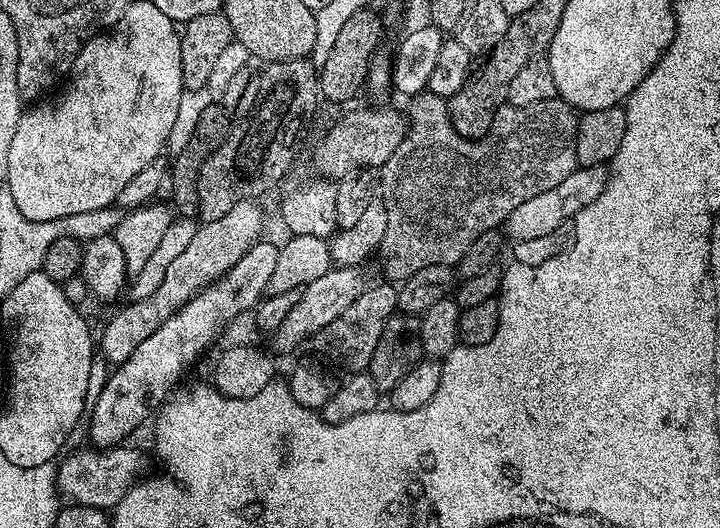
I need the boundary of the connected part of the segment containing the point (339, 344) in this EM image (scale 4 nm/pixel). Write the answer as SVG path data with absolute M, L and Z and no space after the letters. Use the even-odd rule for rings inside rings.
M391 283L376 284L365 287L354 303L330 326L322 326L312 337L311 347L316 347L316 352L324 360L329 360L336 368L345 368L345 373L355 374L363 372L368 367L370 358L374 358L374 346L378 346L378 338L382 338L382 330L391 316L397 315L396 293L397 289Z

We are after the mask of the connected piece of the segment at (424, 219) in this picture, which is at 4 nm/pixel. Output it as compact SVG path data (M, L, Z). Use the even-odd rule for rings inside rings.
M427 90L419 92L407 101L408 133L406 138L402 138L402 146L398 146L398 150L394 150L394 154L390 154L390 158L378 172L379 187L380 184L384 187L382 201L385 206L387 221L386 234L382 245L384 272L389 276L385 277L392 282L406 281L414 274L418 274L418 270L424 269L425 266L438 266L439 264L459 265L462 254L466 254L467 248L474 243L474 238L478 238L478 234L486 234L486 230L491 228L499 229L507 221L508 216L514 214L514 210L518 210L518 206L522 206L522 202L535 198L537 194L542 194L546 190L551 190L553 186L559 186L565 178L570 178L570 174L574 174L578 167L576 163L576 122L578 112L577 109L564 100L557 98L546 102L534 102L534 106L520 106L520 112L516 112L514 132L506 132L506 122L504 122L504 126L498 126L498 122L493 122L490 131L480 140L468 140L456 132L422 132L420 130L420 118L418 118L418 102L430 102Z

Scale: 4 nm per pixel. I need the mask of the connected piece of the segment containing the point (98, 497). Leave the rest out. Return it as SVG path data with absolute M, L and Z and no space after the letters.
M84 446L81 447L79 450L72 450L67 453L63 457L64 465L61 463L58 468L58 488L61 493L66 497L66 495L69 496L69 501L71 501L72 504L85 504L86 506L90 506L91 508L102 508L105 510L111 510L115 508L118 501L121 500L127 494L128 489L132 487L134 481L137 479L136 471L140 468L140 456L138 453L135 452L134 449L128 448L129 446L113 446L111 448L105 448L103 450L97 450L95 447L92 446Z

